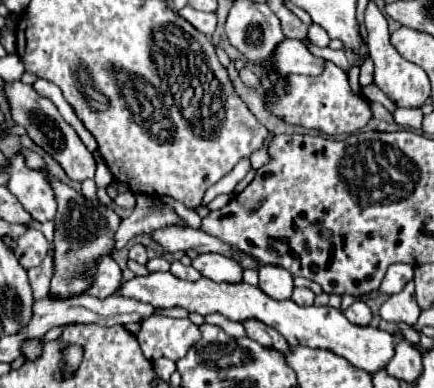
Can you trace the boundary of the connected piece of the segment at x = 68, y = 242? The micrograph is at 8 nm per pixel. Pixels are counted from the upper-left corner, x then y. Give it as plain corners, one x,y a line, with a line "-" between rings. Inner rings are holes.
23,150
23,154
25,154
25,158
27,158
27,166
31,166
31,168
39,168
39,170
43,170
43,172
47,174
47,178
49,178
49,182
51,182
51,186
53,186
53,190
55,190
57,204
59,204
57,214
55,214
55,226
57,226
57,230
55,230
55,242
53,242
53,252
55,252
55,274
53,274
51,290
49,290
49,292
51,292
51,294
55,294
55,296
81,294
81,292
85,292
85,290
87,290
87,286
91,284
89,280
81,280
83,270
87,270
89,266
95,266
95,262
97,262
103,254
111,254
113,232
117,230
117,226
119,226
121,218
119,218
119,216
117,216
111,208
107,208
107,206
103,206
103,204
99,204
99,202
87,200
87,198
83,198
83,194
81,194
81,192
75,192
75,190
73,190
73,188
69,188
67,184
53,180
53,178
49,176
49,172
47,172
47,168
45,168
45,164
43,164
43,160
41,160
41,156
39,156
39,154
33,154
33,152
29,152
29,150

